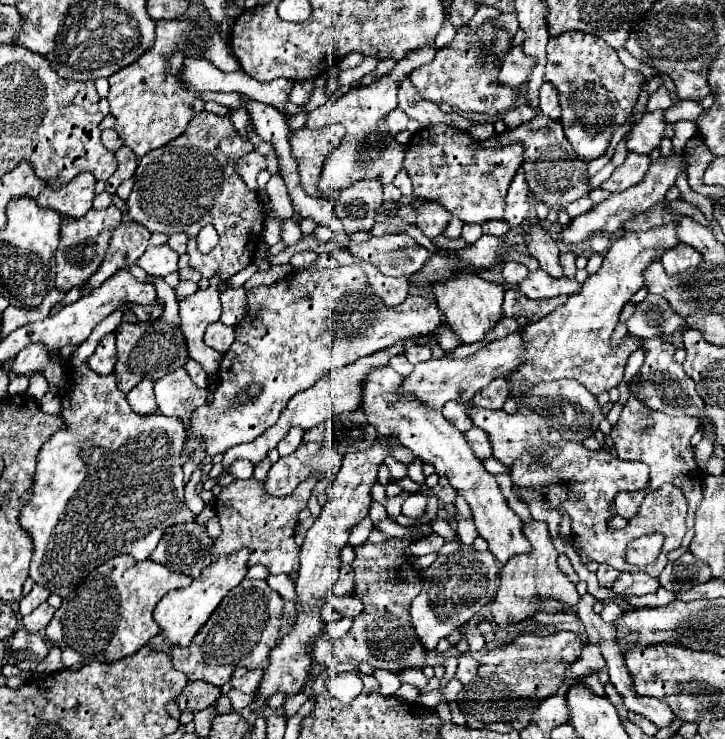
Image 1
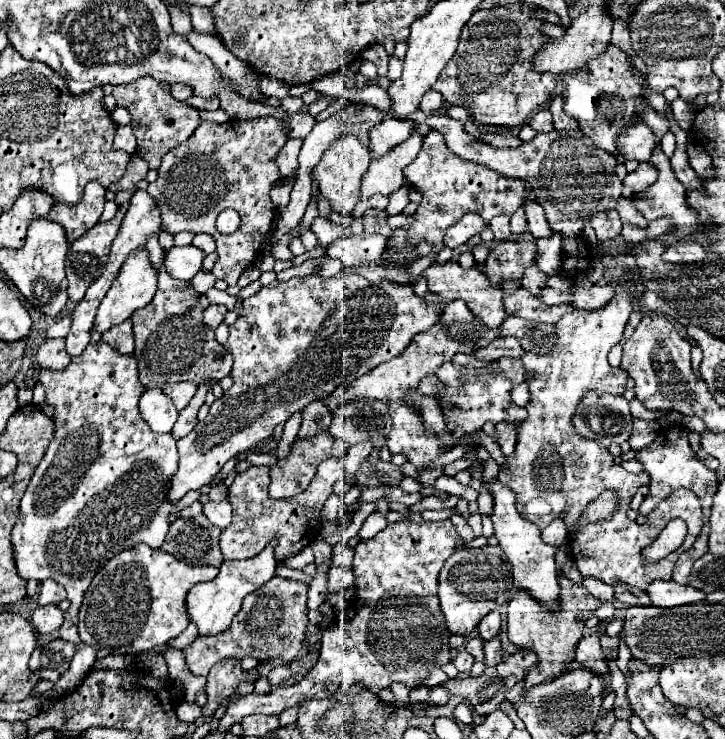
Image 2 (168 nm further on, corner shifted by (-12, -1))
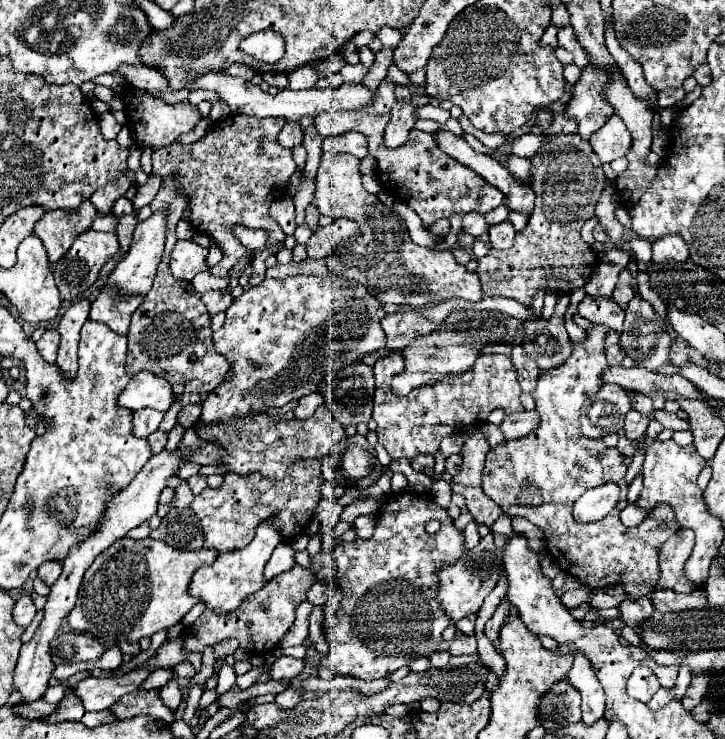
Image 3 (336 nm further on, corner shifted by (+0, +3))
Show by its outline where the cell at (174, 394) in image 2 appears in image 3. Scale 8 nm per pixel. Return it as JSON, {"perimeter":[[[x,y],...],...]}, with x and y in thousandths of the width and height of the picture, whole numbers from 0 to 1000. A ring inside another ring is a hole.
{"perimeter":[[[193,502],[193,507],[185,507],[177,518],[177,524],[168,529],[163,545],[168,551],[177,551],[179,556],[190,556],[196,551],[210,551],[223,559],[232,556],[237,545],[237,524],[229,513],[221,513],[204,502]]]}

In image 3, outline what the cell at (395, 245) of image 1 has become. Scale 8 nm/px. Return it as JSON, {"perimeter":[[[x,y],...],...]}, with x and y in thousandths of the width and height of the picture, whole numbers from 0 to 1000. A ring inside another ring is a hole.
{"perimeter":[[[463,296],[458,304],[444,307],[441,313],[436,313],[425,329],[425,348],[428,350],[444,350],[458,345],[461,337],[466,337],[469,332],[480,329],[480,326],[491,326],[497,321],[497,307],[494,302],[488,302],[486,296]]]}

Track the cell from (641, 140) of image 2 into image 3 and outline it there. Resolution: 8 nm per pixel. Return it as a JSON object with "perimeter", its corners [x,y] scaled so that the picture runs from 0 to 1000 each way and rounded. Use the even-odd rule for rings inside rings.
{"perimeter":[[[844,156],[839,166],[817,183],[814,196],[830,221],[841,221],[852,212],[861,212],[869,204],[872,185],[866,183],[861,164],[852,156]]]}

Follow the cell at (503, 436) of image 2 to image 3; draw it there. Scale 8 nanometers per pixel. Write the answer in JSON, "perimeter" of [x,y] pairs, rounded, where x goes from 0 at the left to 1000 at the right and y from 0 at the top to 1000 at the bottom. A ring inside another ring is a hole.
{"perimeter":[[[720,556],[709,562],[698,562],[690,572],[690,583],[695,594],[714,594],[723,586],[734,583],[739,578],[739,559],[737,556]]]}

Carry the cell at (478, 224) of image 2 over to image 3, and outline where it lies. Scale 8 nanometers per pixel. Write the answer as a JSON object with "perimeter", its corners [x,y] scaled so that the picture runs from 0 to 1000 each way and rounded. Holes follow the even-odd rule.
{"perimeter":[[[643,288],[643,291],[637,291],[637,313],[648,315],[651,321],[662,321],[665,315],[673,313],[673,302],[665,291]]]}

